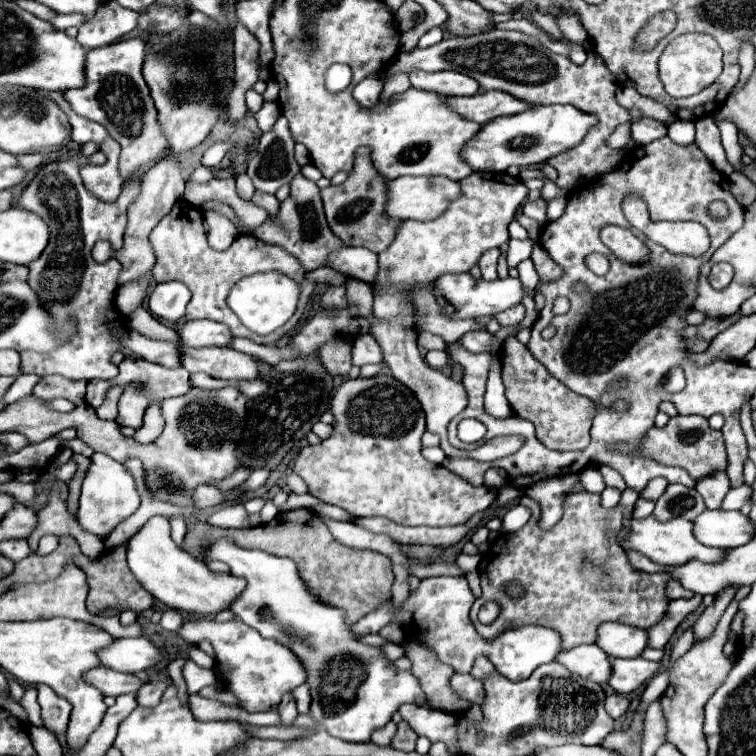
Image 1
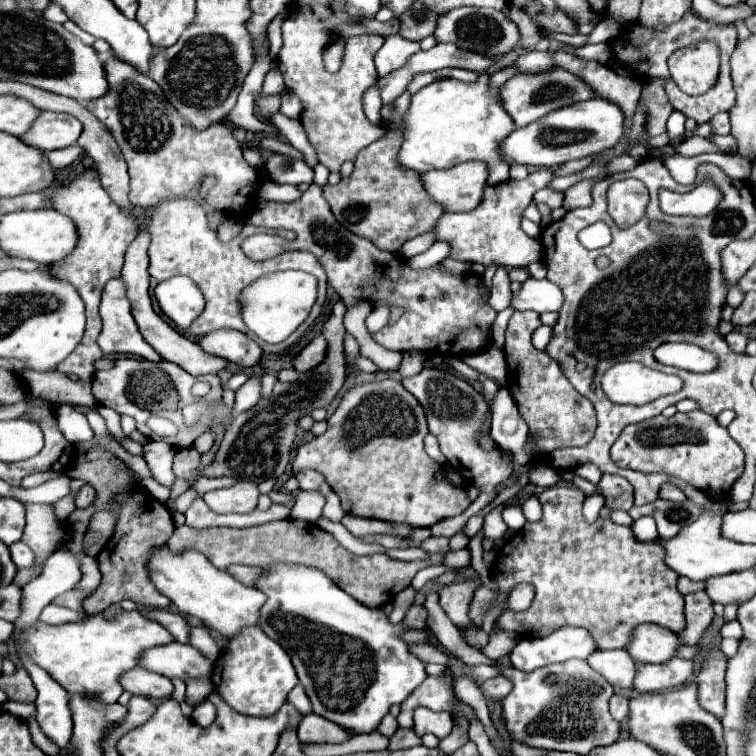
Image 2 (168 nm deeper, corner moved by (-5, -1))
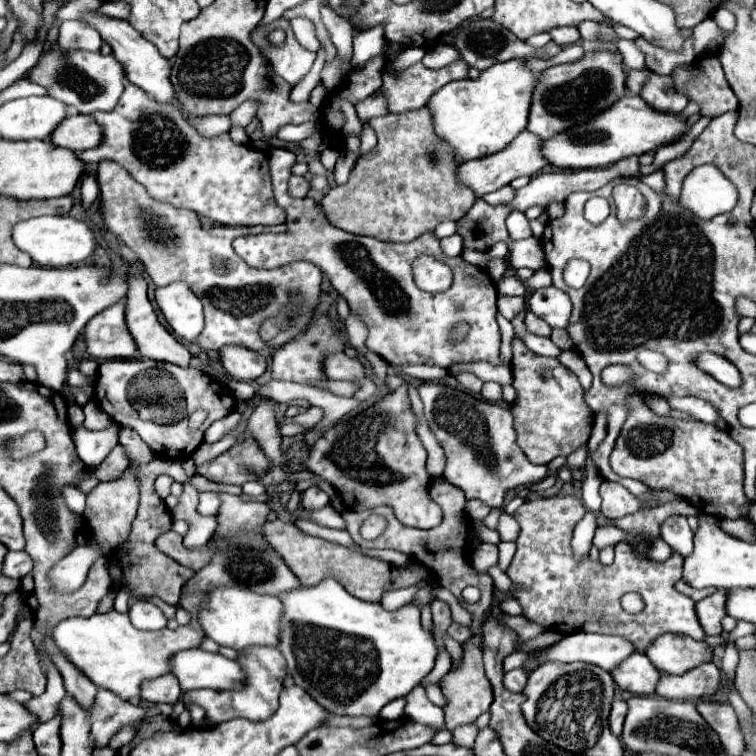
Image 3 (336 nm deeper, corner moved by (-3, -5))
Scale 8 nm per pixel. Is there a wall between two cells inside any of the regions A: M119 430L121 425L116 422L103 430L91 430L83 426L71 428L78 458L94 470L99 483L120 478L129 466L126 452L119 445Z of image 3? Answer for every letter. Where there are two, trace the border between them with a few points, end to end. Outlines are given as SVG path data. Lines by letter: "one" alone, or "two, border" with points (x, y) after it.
A: two, border (118, 443), (105, 457), (94, 470)

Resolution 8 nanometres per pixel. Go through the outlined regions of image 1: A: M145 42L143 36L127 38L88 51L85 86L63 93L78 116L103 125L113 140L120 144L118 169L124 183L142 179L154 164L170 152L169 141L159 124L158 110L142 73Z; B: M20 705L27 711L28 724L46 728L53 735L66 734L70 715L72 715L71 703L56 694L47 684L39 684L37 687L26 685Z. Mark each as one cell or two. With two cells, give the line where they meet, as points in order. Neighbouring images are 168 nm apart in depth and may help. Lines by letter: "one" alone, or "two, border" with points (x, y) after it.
A: one
B: two, border (36, 687), (39, 707), (42, 726)

